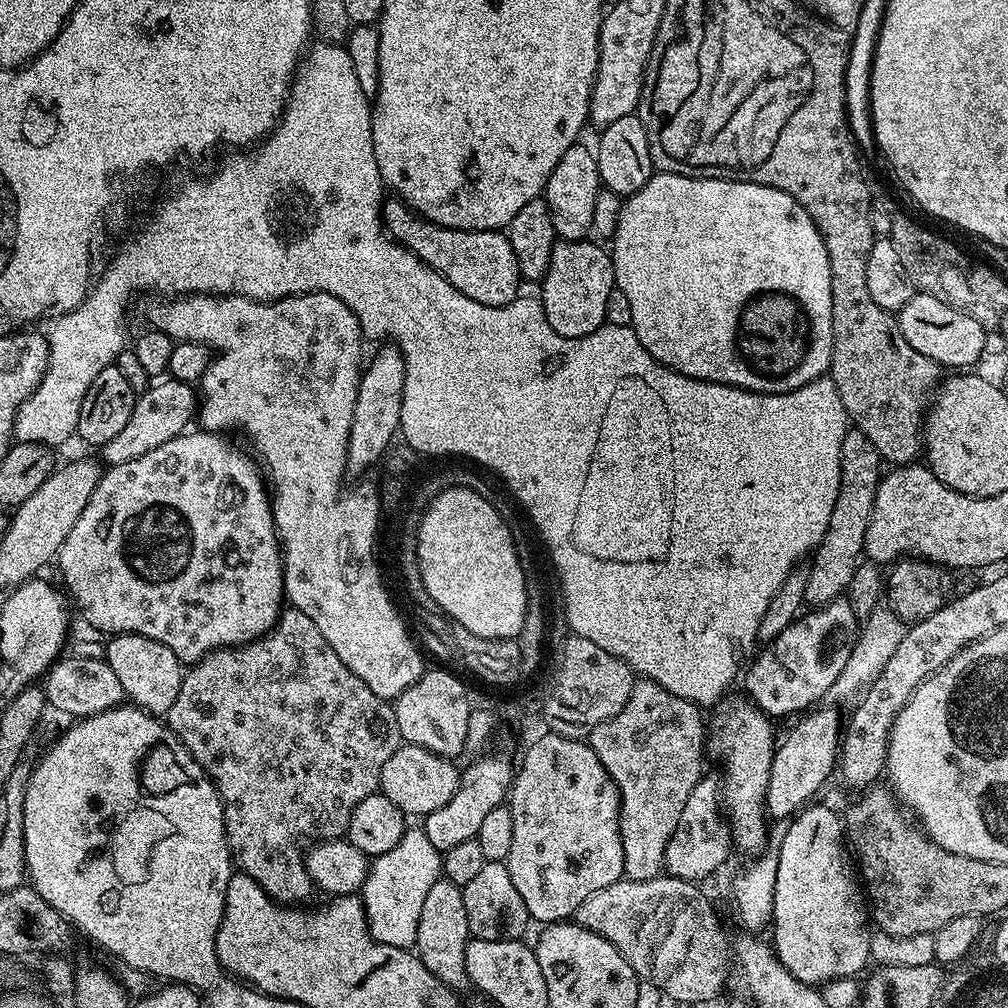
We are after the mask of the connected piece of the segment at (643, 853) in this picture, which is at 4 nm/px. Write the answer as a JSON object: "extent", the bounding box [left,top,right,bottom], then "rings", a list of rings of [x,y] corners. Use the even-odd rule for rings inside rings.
{"extent":[586,678,706,880],"rings":[[[640,678],[633,683],[626,706],[622,706],[622,710],[618,714],[614,714],[614,718],[603,720],[598,726],[594,726],[594,730],[589,732],[586,737],[586,742],[592,747],[594,754],[598,754],[598,762],[602,762],[602,766],[606,766],[606,774],[610,774],[610,778],[620,792],[622,862],[624,863],[624,876],[629,880],[649,880],[664,872],[666,842],[670,842],[670,834],[674,834],[674,826],[678,826],[678,818],[686,806],[686,798],[690,798],[690,790],[694,790],[694,786],[700,781],[700,777],[705,771],[703,752],[706,752],[706,728],[704,732],[704,720],[700,717],[700,712],[702,712],[701,705],[691,704],[686,698],[678,698],[678,694],[670,694],[670,690],[658,686],[658,682]]]}

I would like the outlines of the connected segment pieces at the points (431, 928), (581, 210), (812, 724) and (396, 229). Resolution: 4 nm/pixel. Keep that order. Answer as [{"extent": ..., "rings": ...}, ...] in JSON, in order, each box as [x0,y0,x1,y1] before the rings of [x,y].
[{"extent":[416,878,469,990],"rings":[[[443,878],[434,882],[422,906],[422,918],[418,918],[416,955],[430,974],[434,974],[442,983],[449,984],[453,990],[460,990],[460,987],[468,984],[466,946],[469,939],[463,887]]]},{"extent":[542,142,601,240],"rings":[[[584,142],[572,144],[570,150],[566,150],[562,158],[558,158],[558,166],[554,166],[542,193],[559,239],[582,240],[591,233],[594,202],[598,199],[601,187],[595,151],[589,145],[587,148]]]},{"extent":[764,706,842,821],"rings":[[[820,706],[801,715],[795,721],[797,724],[779,741],[770,766],[770,782],[766,786],[764,799],[764,811],[773,821],[787,821],[795,817],[827,782],[828,775],[831,772],[833,775],[842,743],[842,716],[840,720],[836,712],[839,711],[835,707]]]},{"extent":[382,198,522,306],"rings":[[[399,198],[385,199],[382,205],[382,219],[385,229],[392,239],[397,240],[426,266],[430,266],[454,290],[462,290],[466,298],[482,302],[482,306],[506,306],[521,295],[522,277],[518,270],[518,258],[514,258],[514,246],[510,246],[503,231],[467,232],[443,228],[426,222],[418,212],[412,211]]]}]

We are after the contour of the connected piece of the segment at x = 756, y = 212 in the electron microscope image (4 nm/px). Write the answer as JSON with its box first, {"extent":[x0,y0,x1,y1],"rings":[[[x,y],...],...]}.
{"extent":[610,172,832,394],"rings":[[[656,172],[634,195],[624,200],[618,214],[618,230],[610,241],[610,255],[614,266],[616,288],[626,294],[630,302],[631,327],[638,334],[638,342],[658,362],[672,368],[678,374],[698,378],[706,382],[729,384],[751,392],[782,394],[793,392],[818,377],[825,375],[832,366],[832,295],[830,294],[830,258],[822,242],[820,232],[814,226],[810,214],[777,188],[761,184],[747,184],[744,180],[699,180],[693,176],[679,176],[669,172]]]}

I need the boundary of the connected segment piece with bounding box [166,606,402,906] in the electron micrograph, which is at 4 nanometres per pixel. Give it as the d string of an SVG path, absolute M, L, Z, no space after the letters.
M288 606L280 613L280 619L266 635L260 636L249 644L234 648L219 648L213 652L207 652L202 659L196 661L184 672L184 677L178 690L178 698L174 698L174 706L166 714L166 723L175 736L180 739L182 746L190 750L192 757L202 766L202 770L208 775L213 786L218 790L220 800L224 804L224 833L228 835L228 850L232 853L235 867L243 875L254 878L266 890L268 895L277 902L283 902L288 906L300 906L311 892L314 885L310 874L304 865L305 853L300 852L296 845L299 836L316 836L320 840L334 840L343 837L348 830L350 814L362 802L362 798L370 798L380 787L382 778L382 766L390 759L390 754L399 748L402 741L398 730L398 718L395 707L389 701L378 698L338 654L334 654L330 642L322 638L322 630L306 618L297 608Z

